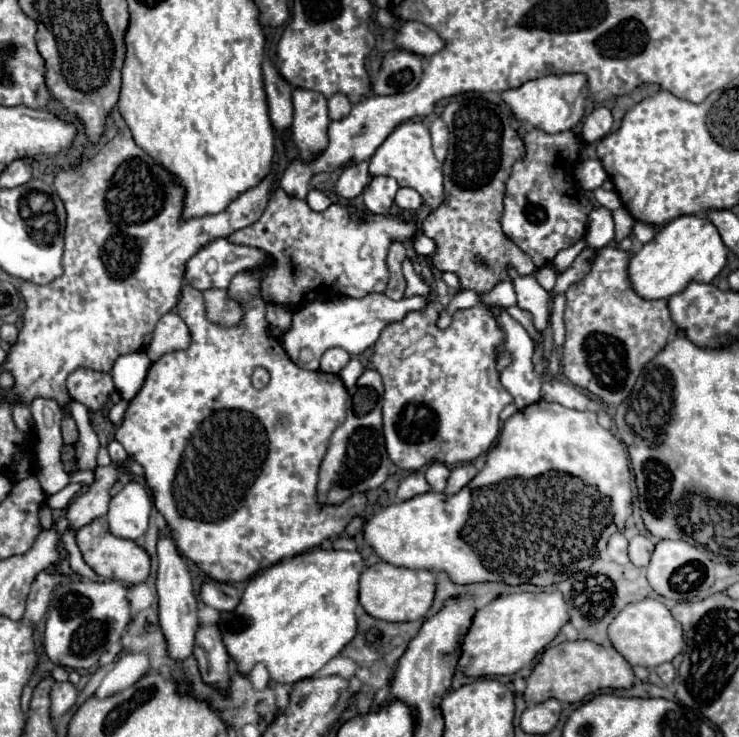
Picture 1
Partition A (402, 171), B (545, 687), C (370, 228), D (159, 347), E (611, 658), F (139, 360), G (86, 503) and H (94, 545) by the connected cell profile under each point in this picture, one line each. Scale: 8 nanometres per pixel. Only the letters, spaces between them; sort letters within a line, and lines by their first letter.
A
B E
C
D
F
G
H

